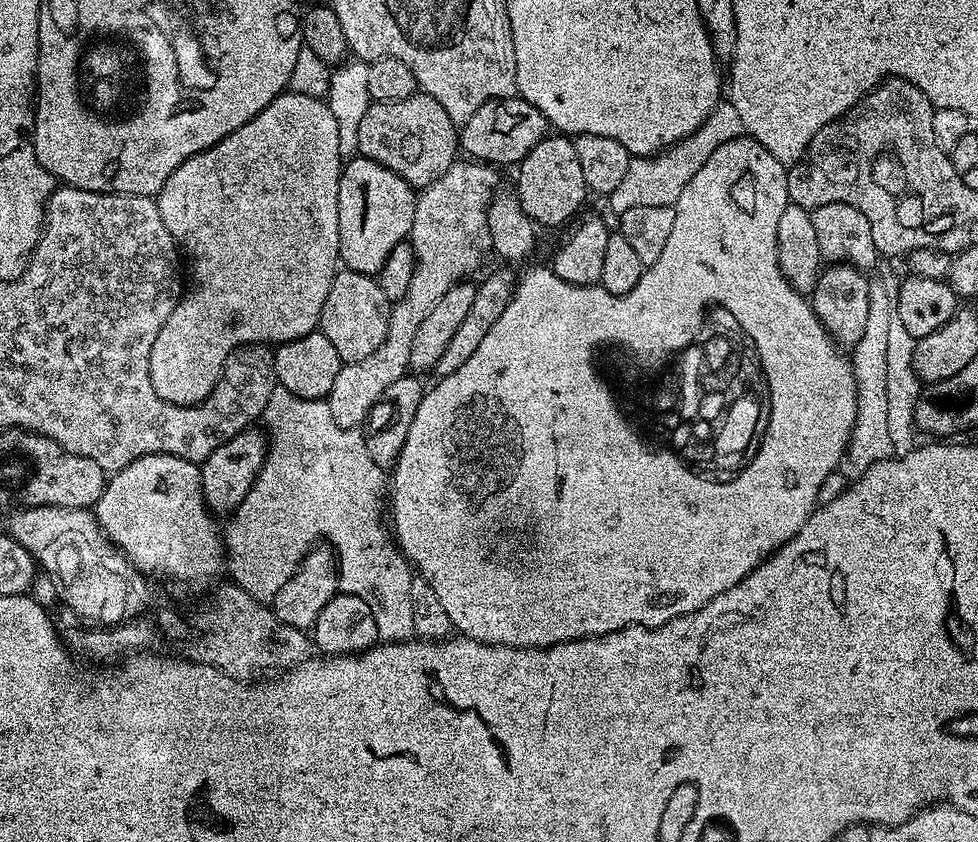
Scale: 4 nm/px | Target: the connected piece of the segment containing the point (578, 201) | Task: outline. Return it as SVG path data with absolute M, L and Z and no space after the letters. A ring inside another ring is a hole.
M549 134L526 154L526 158L518 165L520 173L516 176L515 195L520 202L520 209L524 211L532 221L540 224L564 224L584 204L584 196L589 195L586 186L586 178L582 178L582 166L578 163L578 154L574 154L572 140L564 134Z

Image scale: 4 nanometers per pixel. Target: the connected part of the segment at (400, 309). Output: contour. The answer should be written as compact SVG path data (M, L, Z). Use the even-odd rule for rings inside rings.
M457 162L446 170L430 186L419 189L414 206L414 222L410 233L414 267L410 286L406 286L406 294L392 304L392 312L388 315L386 326L386 338L370 358L362 358L362 362L350 362L344 364L338 370L338 378L334 378L334 386L326 397L330 406L330 414L334 414L334 422L343 428L360 428L367 421L372 407L382 398L386 386L390 382L398 382L409 371L410 349L414 343L414 334L418 326L422 326L422 318L434 310L434 302L446 294L458 283L465 279L467 272L472 272L488 256L488 251L493 251L494 245L490 226L488 225L488 206L490 203L490 191L484 183L491 178L493 169L484 162Z

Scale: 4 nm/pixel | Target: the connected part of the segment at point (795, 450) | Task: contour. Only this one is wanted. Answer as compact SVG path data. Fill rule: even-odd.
M747 134L726 142L726 146L718 146L676 200L674 231L670 233L658 262L645 267L638 286L634 286L630 294L615 296L599 286L568 284L553 274L551 267L532 268L524 277L519 277L512 301L506 306L502 318L490 326L490 334L482 338L482 346L474 350L466 366L458 366L454 374L439 377L435 381L437 384L425 391L418 414L414 414L414 422L410 422L406 446L402 446L402 454L390 472L391 527L405 560L414 565L419 579L432 587L440 599L442 610L448 615L449 625L459 635L483 644L548 648L567 640L605 636L632 624L657 628L675 616L697 612L706 606L706 602L742 582L746 574L767 560L787 540L795 538L817 507L819 487L825 473L837 469L848 447L855 424L856 386L849 357L822 327L811 303L792 288L779 269L776 235L782 210L788 203L785 165L780 164L770 150ZM696 296L704 296L704 300L724 300L724 304L744 320L744 328L752 332L754 343L760 344L760 350L764 350L764 364L768 364L768 376L772 376L772 400L776 400L776 412L772 412L772 428L768 428L764 452L756 456L756 464L752 464L740 480L723 486L708 484L703 478L691 476L681 464L672 460L671 454L652 452L652 448L648 448L648 432L654 427L652 412L648 408L648 364L656 364L660 356L668 356L668 348L676 348L676 331L681 328L676 316L692 316L692 300L696 300Z

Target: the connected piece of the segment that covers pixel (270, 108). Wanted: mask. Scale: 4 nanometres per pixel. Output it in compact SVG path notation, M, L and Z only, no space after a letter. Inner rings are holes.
M288 90L271 100L250 122L231 132L226 139L218 141L213 148L208 148L184 160L172 171L170 178L166 178L162 190L155 197L156 205L162 214L162 222L166 222L166 230L170 230L177 245L183 249L186 256L188 251L188 256L192 259L192 293L185 300L183 297L173 307L172 313L158 330L158 338L154 338L154 346L150 350L150 382L156 393L166 402L187 406L205 400L211 394L213 386L220 380L224 363L241 346L256 346L261 342L268 342L264 340L283 342L302 338L306 334L317 331L322 306L326 302L326 294L330 294L330 286L337 274L340 258L338 186L341 171L338 126L334 123L334 114L330 114L327 103L315 96L303 96Z

